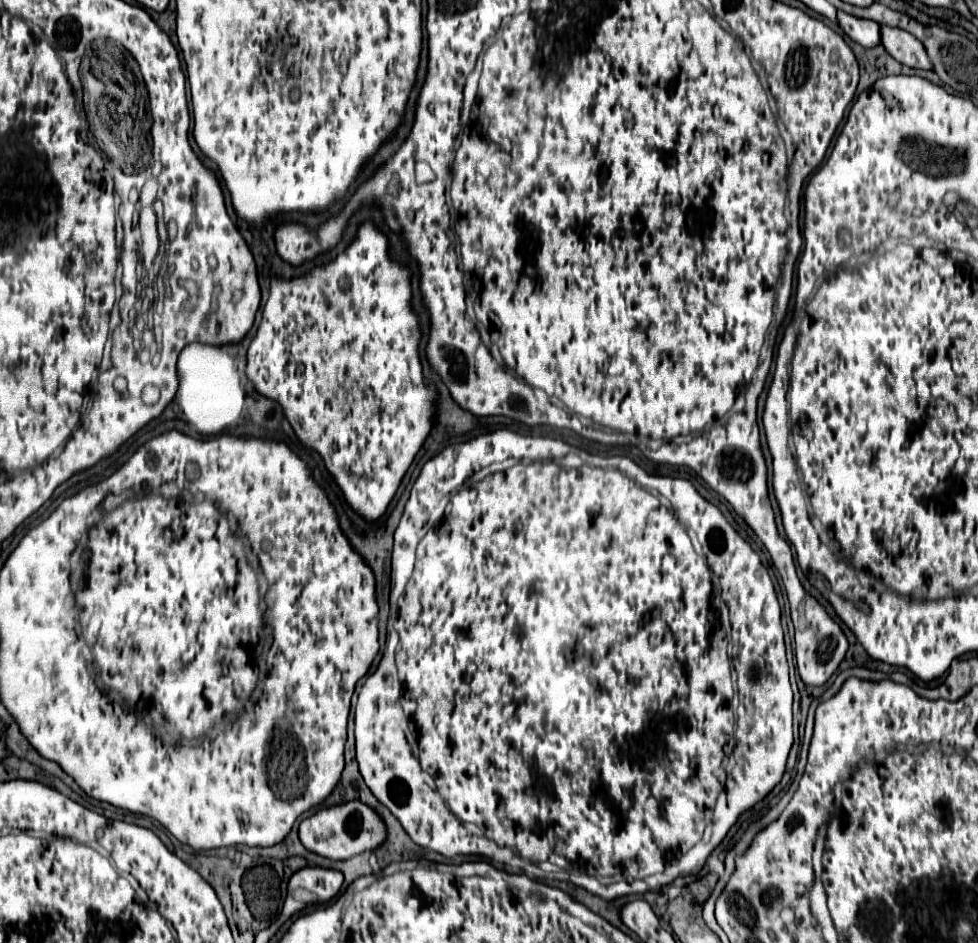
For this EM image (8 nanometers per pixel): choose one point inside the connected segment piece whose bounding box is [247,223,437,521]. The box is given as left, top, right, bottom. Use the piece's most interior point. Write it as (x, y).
(337, 348)

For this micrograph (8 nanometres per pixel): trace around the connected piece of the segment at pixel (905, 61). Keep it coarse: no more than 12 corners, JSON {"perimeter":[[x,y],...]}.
{"perimeter":[[881,25],[881,45],[901,65],[931,69],[923,45]]}

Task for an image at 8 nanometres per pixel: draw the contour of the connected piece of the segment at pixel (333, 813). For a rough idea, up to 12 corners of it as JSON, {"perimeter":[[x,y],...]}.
{"perimeter":[[361,801],[299,825],[305,849],[333,861],[375,849],[385,825]]}

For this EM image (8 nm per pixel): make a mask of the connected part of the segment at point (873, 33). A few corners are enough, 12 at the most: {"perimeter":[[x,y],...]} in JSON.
{"perimeter":[[837,11],[837,23],[855,43],[879,45],[879,23]]}

